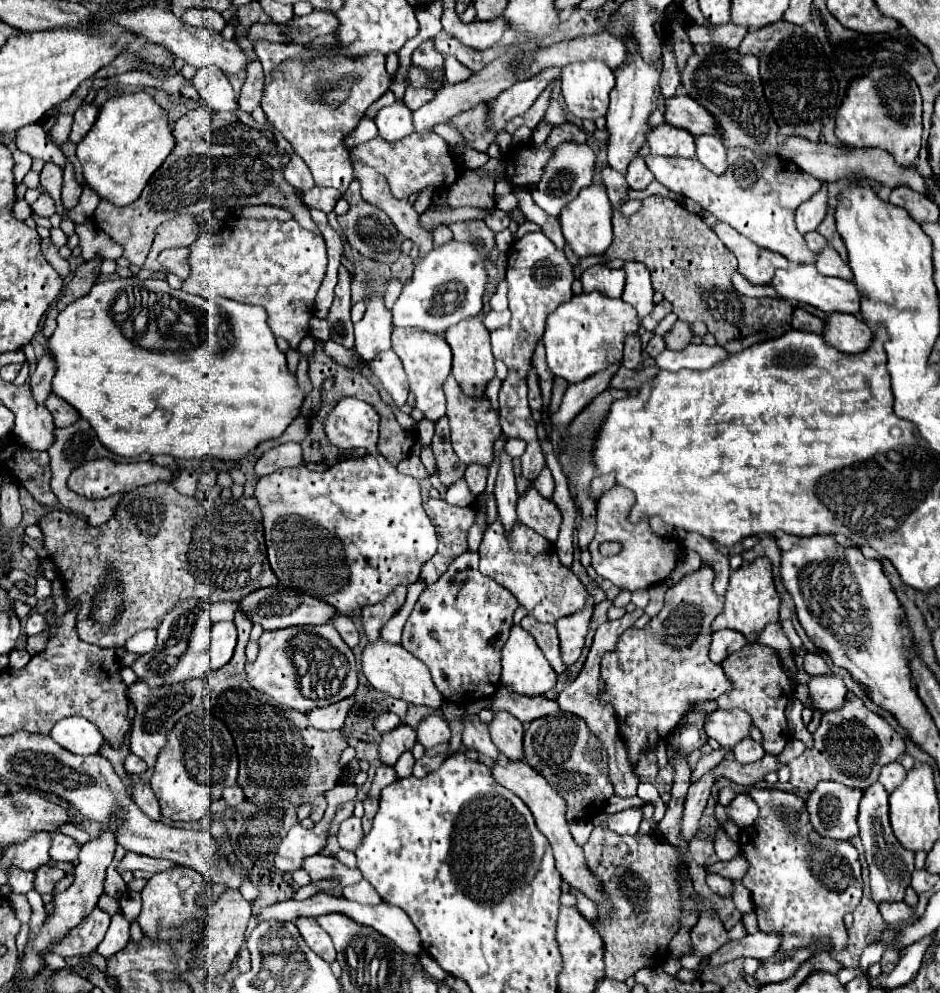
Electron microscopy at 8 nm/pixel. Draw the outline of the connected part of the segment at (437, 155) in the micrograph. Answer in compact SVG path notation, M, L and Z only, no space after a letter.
M415 132L397 142L387 142L381 136L377 136L369 142L363 142L361 146L355 146L351 150L351 160L359 160L379 170L387 178L395 198L403 198L403 200L409 198L413 192L421 192L427 186L449 188L461 176L459 166L449 154L447 142L435 132Z

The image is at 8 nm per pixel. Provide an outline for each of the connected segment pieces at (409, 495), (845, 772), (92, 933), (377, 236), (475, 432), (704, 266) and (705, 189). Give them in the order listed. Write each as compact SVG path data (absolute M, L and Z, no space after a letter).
M381 454L343 460L327 472L313 472L305 466L281 468L259 478L255 498L263 512L267 556L279 584L323 598L341 614L381 602L399 584L413 584L421 566L437 550L435 526L423 510L419 482L397 472Z
M859 698L845 700L843 710L823 714L813 740L815 746L811 750L805 750L799 758L789 762L791 784L805 792L811 792L821 780L835 780L851 788L867 790L867 786L879 778L883 766L905 754L903 738L887 724L887 720L865 708Z
M95 908L79 926L75 926L75 930L71 930L71 934L67 934L67 938L63 938L63 942L55 944L53 950L65 958L89 956L97 950L99 942L103 940L109 928L109 922L111 922L111 916Z
M353 182L347 190L347 194L343 196L349 202L349 212L343 216L337 216L339 226L347 238L347 242L351 244L351 248L355 248L359 254L363 254L365 258L371 258L375 262L383 262L383 264L393 264L399 260L401 256L401 238L397 228L393 226L391 218L379 210L377 206L371 206L367 202L363 202L361 194L359 194L359 184Z
M447 376L447 380L443 382L443 392L445 392L445 398L447 398L447 418L449 418L449 426L451 426L451 442L453 442L455 454L465 464L477 462L481 466L491 466L491 462L493 462L493 442L501 434L499 414L491 408L491 402L487 398L465 396L453 376Z
M661 194L647 196L639 212L633 216L625 218L621 210L615 210L613 230L613 242L603 258L643 262L651 272L653 290L661 292L663 298L673 304L677 318L689 324L695 320L705 322L717 344L745 338L755 332L765 332L769 338L775 338L791 330L793 304L781 298L755 300L739 294L731 284L731 274L737 272L737 258L725 248L701 216L691 214L679 202Z
M729 150L727 160L727 174L715 176L699 164L697 158L659 158L651 154L645 158L659 184L667 186L675 194L695 200L703 210L713 214L717 220L727 222L757 246L779 252L795 264L815 262L815 254L807 248L803 236L795 228L793 214L801 202L809 200L819 190L821 182L783 158L759 162L751 150Z

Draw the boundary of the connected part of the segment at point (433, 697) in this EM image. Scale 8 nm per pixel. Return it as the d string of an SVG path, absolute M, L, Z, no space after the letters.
M385 640L367 644L363 650L361 664L363 664L363 674L367 676L369 684L393 698L401 698L409 704L427 706L427 708L441 708L441 704L445 702L445 698L439 694L439 690L435 688L431 680L429 668L399 644L389 644Z

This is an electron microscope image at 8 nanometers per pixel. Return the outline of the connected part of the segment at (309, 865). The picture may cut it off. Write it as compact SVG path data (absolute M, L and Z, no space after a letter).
M315 854L311 858L305 858L305 866L303 868L309 872L313 882L337 878L337 880L343 882L343 888L345 888L345 886L357 884L361 880L361 872L357 868L347 868L333 856Z

